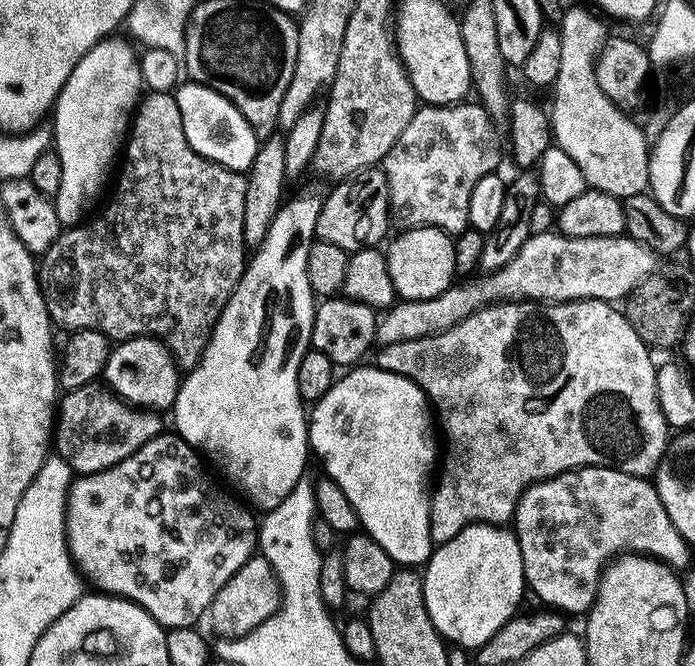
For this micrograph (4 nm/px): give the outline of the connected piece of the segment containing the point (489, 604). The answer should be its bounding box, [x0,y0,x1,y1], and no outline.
[422,524,526,650]

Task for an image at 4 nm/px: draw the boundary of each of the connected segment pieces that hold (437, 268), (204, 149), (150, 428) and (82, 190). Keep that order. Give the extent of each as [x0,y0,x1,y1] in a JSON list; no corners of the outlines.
[[386,228,457,300],[174,83,258,173],[54,382,165,476],[50,38,142,226]]

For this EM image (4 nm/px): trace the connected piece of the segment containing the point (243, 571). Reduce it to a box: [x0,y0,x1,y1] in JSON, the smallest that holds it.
[210,554,282,638]

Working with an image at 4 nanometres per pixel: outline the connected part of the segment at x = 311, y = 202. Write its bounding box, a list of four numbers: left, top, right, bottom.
[170,186,325,510]

